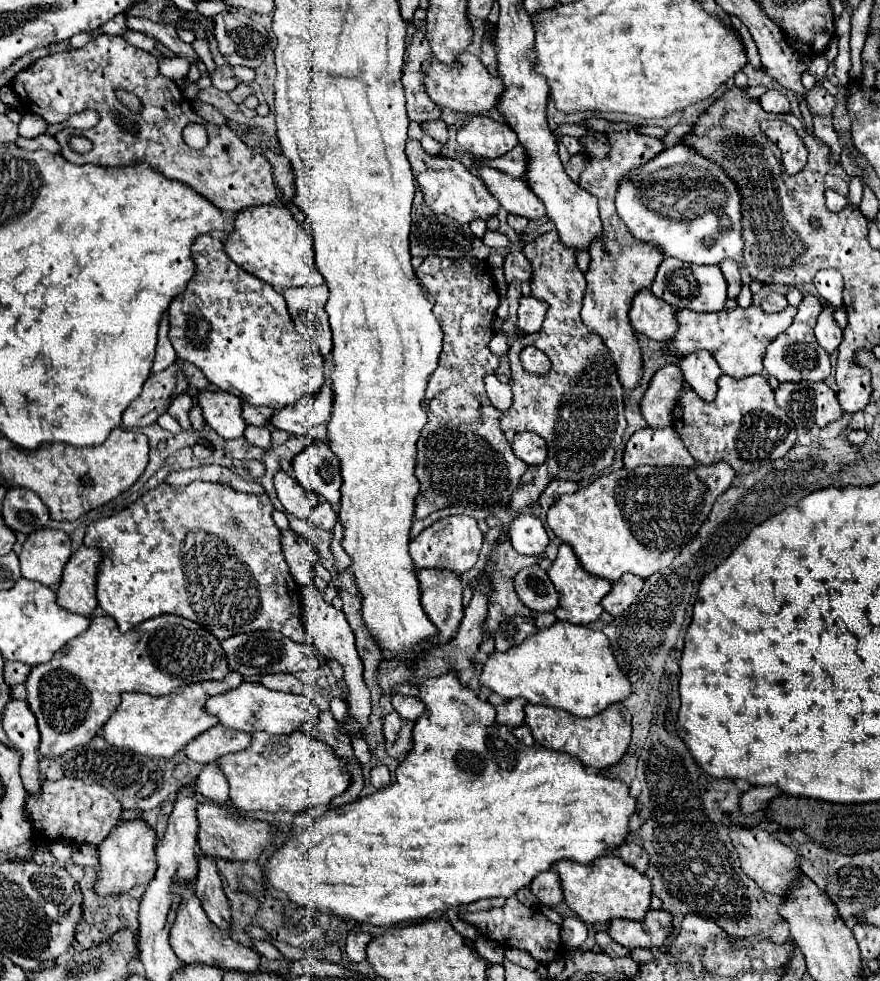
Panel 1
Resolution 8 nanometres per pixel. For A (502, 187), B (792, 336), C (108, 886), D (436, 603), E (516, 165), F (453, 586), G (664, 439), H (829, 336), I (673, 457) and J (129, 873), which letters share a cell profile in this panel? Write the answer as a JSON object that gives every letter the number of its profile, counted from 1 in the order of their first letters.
{"A":1,"B":2,"C":3,"D":4,"E":5,"F":4,"G":6,"H":7,"I":6,"J":3}

